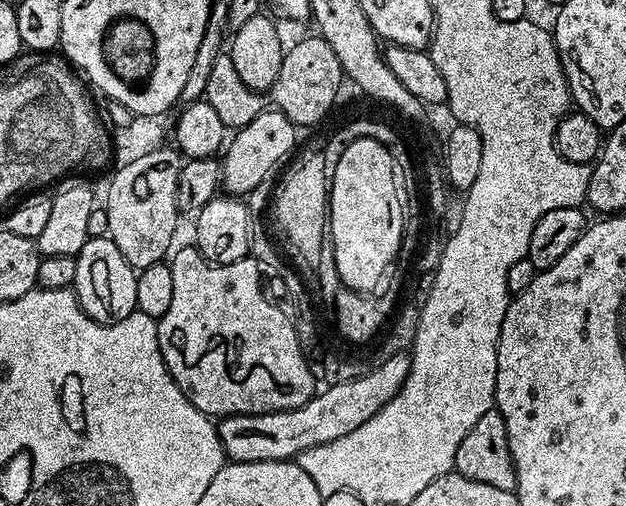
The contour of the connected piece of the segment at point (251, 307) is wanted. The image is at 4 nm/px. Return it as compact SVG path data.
M188 245L188 247L182 248L181 251L175 251L173 250L170 255L170 266L174 277L174 297L170 297L170 309L166 309L164 316L157 322L156 332L158 333L158 349L162 353L162 361L169 373L172 374L172 380L176 382L178 389L182 389L185 397L200 412L209 417L262 415L265 411L289 411L295 407L306 405L306 401L310 401L313 395L317 394L318 386L316 387L316 383L318 383L318 379L307 367L307 363L303 359L304 351L296 351L298 341L292 340L294 325L288 327L284 315L280 315L280 311L276 311L276 307L268 307L268 303L264 303L264 299L260 299L260 291L256 291L256 274L260 264L249 257L234 261L230 265L217 267L214 263L207 263L195 246Z

